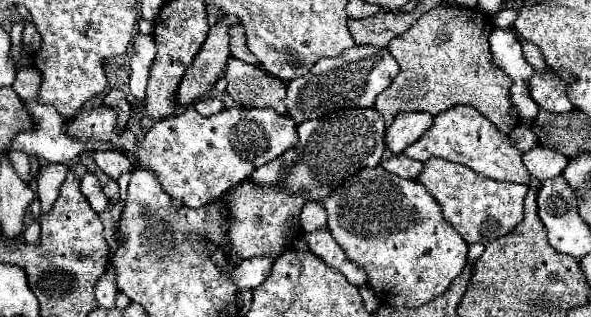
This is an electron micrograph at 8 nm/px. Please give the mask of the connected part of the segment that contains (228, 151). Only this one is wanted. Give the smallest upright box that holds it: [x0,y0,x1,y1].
[65,105,297,209]

